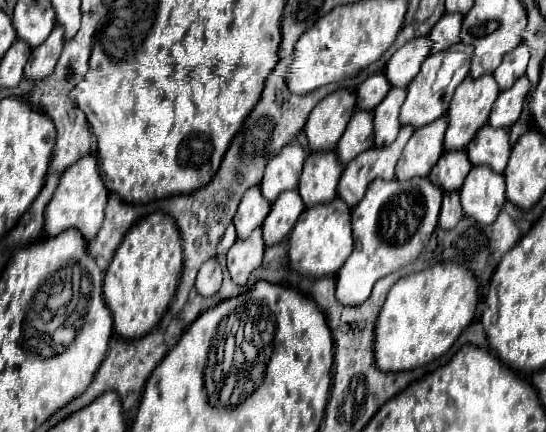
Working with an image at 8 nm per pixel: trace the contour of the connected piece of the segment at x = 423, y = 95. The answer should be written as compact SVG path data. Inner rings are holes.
M459 44L459 46L453 46L451 50L461 50L461 52L465 52L465 54L467 54L465 64L455 72L455 76L453 76L451 84L449 84L443 92L433 92L433 90L431 90L431 86L433 86L433 82L435 82L437 70L441 68L441 60L443 60L443 54L445 54L445 52L431 54L431 56L423 62L423 66L421 66L419 74L417 74L417 76L413 78L413 82L407 86L407 98L405 98L405 102L403 102L403 106L401 106L401 114L399 114L399 120L401 120L401 124L403 124L403 126L405 126L405 124L411 124L413 128L421 128L421 126L431 124L433 120L437 120L439 116L443 116L443 114L447 112L447 108L449 108L449 102L451 102L451 96L453 96L455 88L457 88L457 86L463 82L463 78L469 74L469 60L471 60L471 48L467 48L467 46Z

